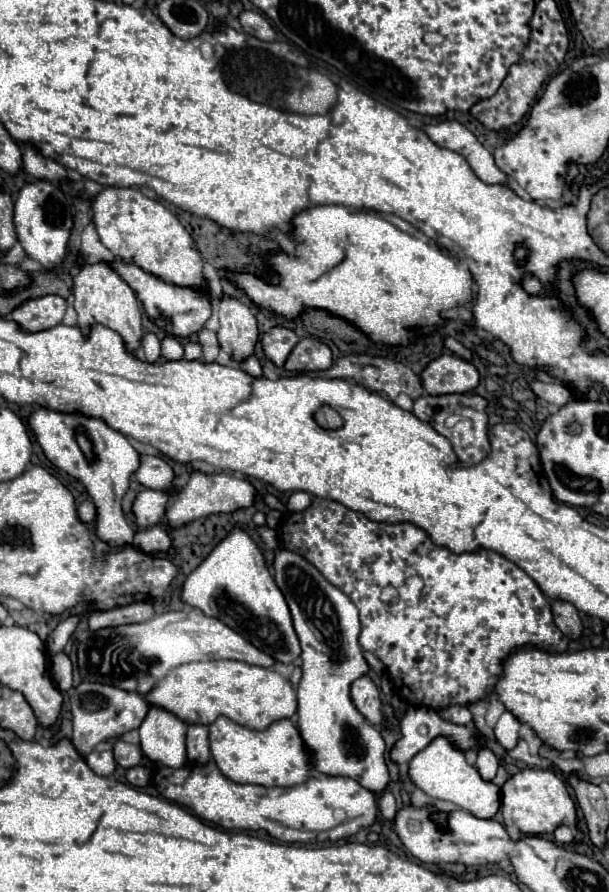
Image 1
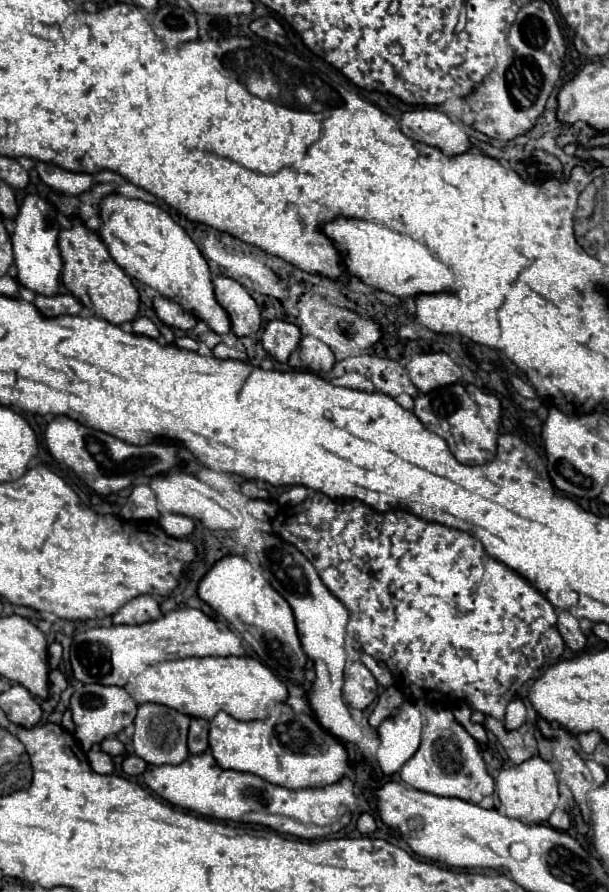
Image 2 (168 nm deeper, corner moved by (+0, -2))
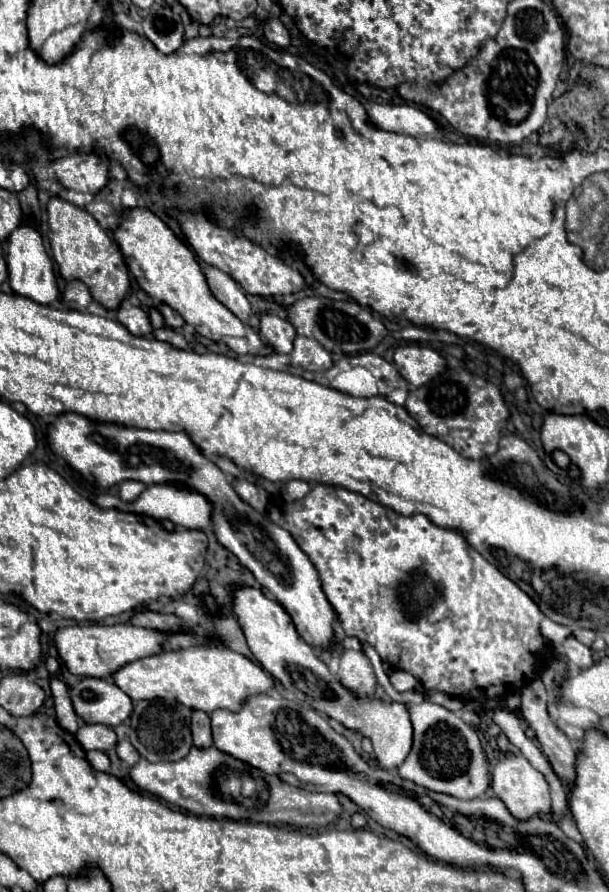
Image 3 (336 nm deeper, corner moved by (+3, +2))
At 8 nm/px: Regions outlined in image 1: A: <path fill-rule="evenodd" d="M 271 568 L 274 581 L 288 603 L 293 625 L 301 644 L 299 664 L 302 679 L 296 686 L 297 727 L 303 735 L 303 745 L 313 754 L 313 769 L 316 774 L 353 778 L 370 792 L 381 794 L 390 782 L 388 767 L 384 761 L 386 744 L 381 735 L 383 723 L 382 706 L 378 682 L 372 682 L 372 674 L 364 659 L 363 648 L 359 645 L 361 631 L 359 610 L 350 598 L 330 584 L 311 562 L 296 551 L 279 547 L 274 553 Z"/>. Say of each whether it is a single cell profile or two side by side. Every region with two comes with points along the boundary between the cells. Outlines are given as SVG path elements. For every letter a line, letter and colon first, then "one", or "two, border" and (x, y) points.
A: two, border (369, 674), (358, 677), (350, 685), (349, 697), (353, 705), (371, 723), (379, 727)

